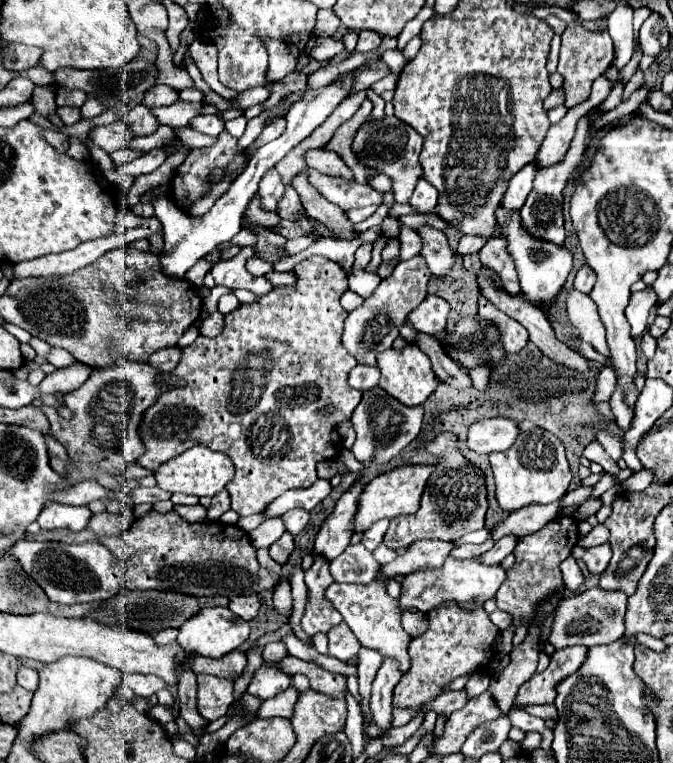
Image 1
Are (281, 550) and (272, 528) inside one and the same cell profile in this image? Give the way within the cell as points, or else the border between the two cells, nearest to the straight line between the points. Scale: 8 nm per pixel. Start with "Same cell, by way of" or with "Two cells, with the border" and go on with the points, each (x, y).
Two cells, with the border (268, 550), (271, 547), (271, 545), (274, 544), (277, 540), (279, 540), (279, 538), (281, 538), (281, 536), (287, 531)

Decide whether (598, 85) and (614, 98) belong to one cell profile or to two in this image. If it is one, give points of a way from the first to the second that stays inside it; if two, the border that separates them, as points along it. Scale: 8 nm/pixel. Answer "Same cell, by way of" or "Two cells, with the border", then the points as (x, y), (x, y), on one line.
Two cells, with the border (596, 109), (596, 107), (599, 106), (599, 104), (602, 104), (607, 99), (607, 96), (609, 96), (610, 91), (612, 91), (612, 89)

